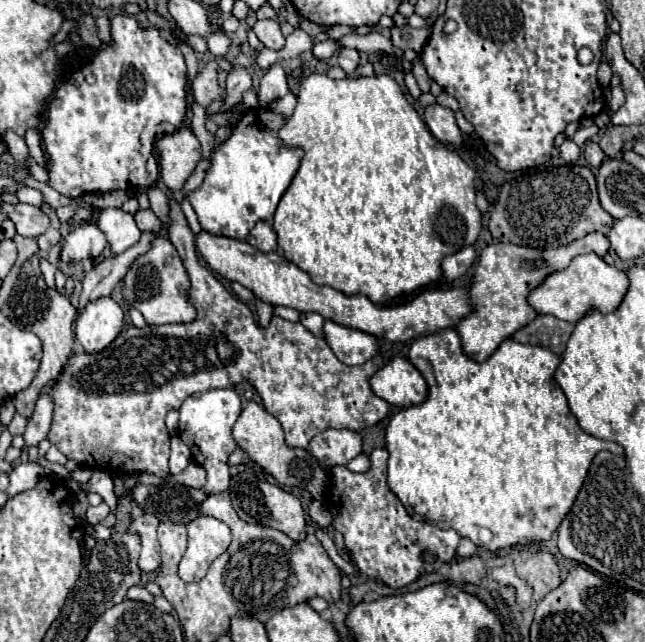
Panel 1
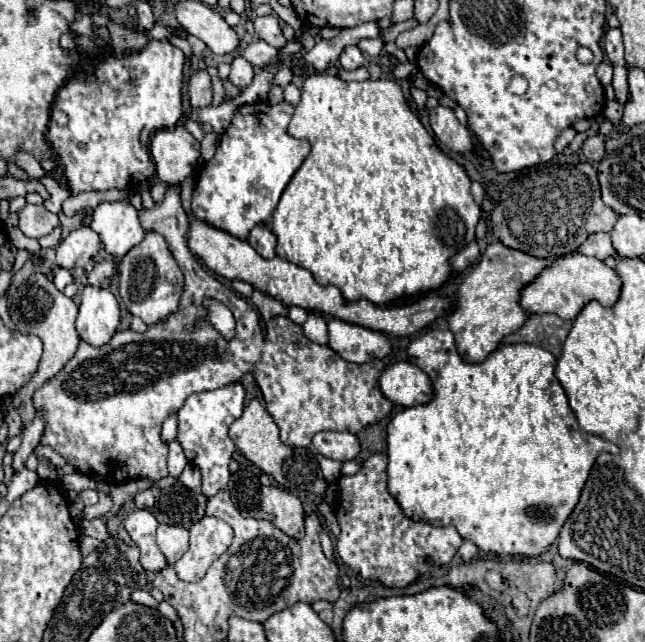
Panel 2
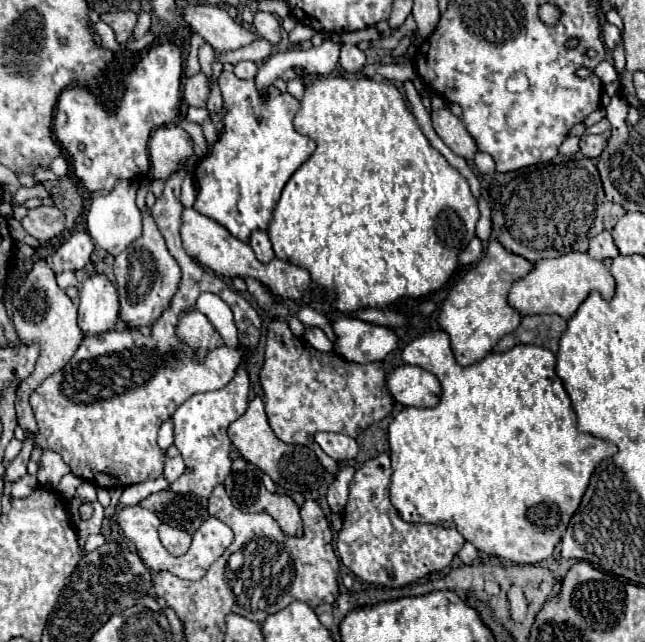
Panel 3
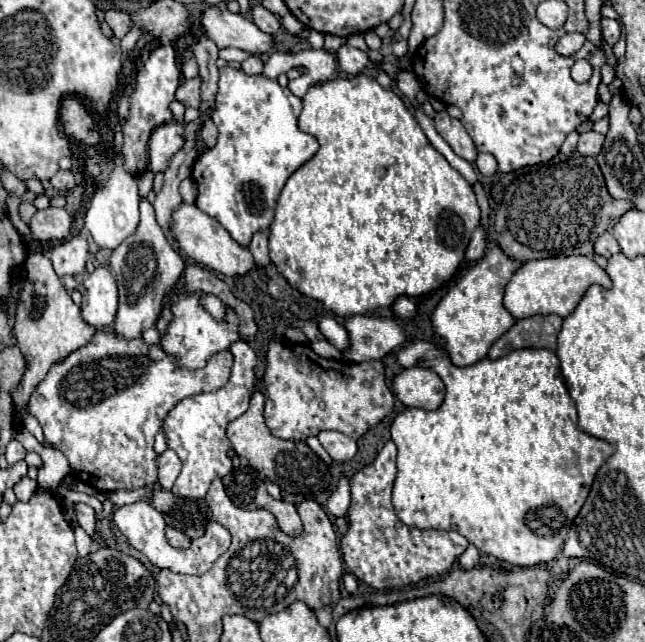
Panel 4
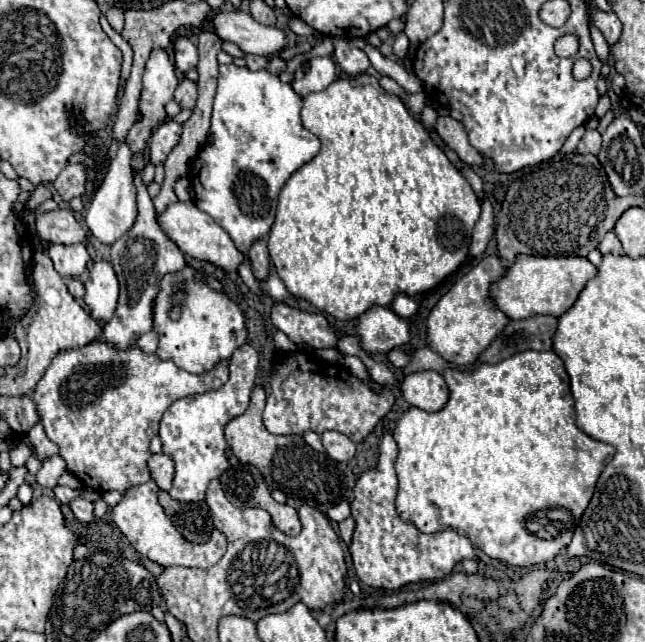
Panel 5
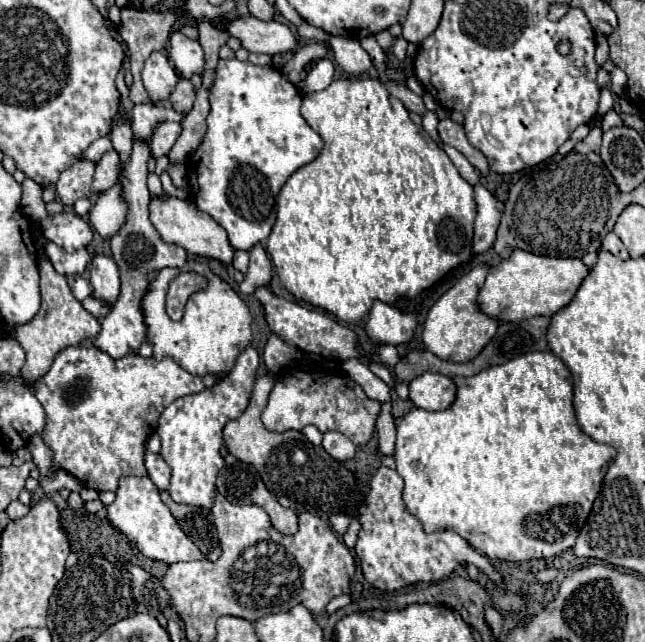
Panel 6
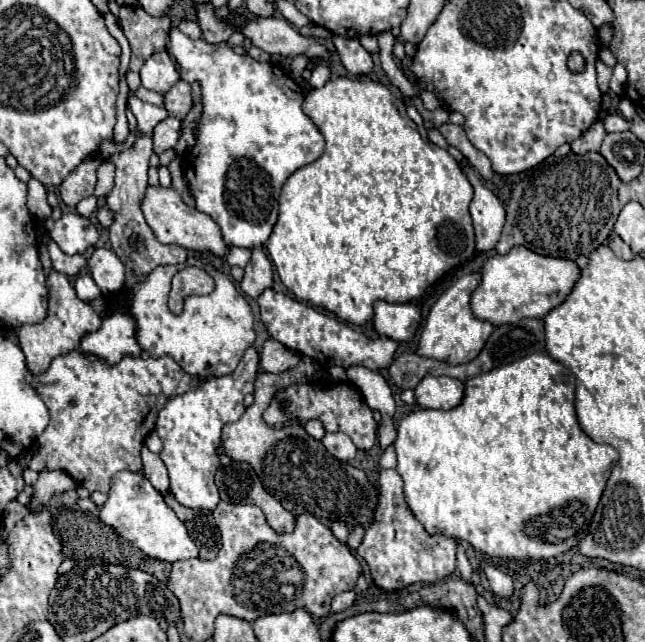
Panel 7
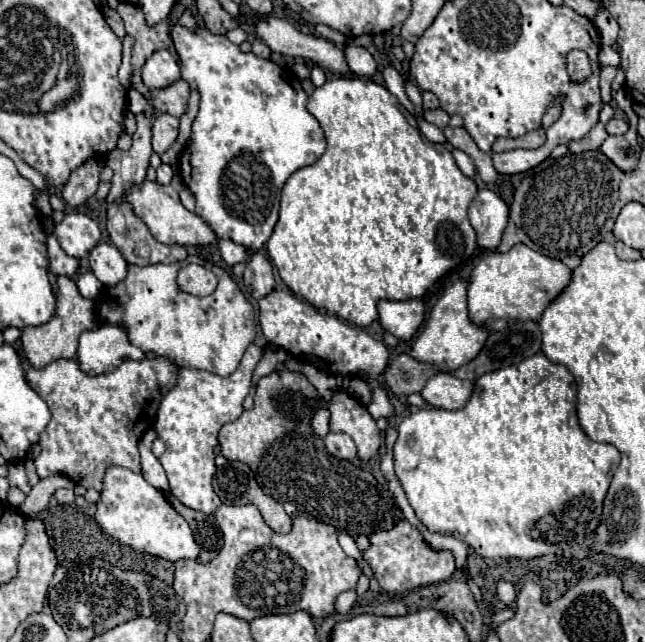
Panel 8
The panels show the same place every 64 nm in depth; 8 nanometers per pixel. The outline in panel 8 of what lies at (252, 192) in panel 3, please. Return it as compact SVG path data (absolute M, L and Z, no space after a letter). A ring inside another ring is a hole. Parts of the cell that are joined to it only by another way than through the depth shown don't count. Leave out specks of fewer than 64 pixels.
M174 26L172 42L180 60L182 78L200 92L200 110L192 124L192 136L180 156L180 176L196 198L196 214L202 216L222 240L232 240L248 250L260 250L278 220L278 202L284 182L298 168L314 164L326 150L326 138L316 118L306 110L306 92L294 73L284 72L272 60L242 54L226 36L214 36L206 28L190 32Z

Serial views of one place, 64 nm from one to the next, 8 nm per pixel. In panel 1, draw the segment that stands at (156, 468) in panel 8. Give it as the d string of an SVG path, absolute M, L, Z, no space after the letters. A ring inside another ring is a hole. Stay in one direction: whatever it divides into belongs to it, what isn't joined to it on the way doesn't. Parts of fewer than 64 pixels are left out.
M172 436L172 454L170 454L170 474L176 476L180 474L182 470L188 468L192 460L192 454L190 454L190 448L178 438L178 436Z

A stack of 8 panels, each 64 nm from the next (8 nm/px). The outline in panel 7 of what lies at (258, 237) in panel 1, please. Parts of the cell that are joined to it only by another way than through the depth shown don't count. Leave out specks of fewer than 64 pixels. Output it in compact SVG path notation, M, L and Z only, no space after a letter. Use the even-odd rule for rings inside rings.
M254 248L252 258L250 258L248 266L244 268L244 280L240 282L242 292L252 298L258 298L260 292L264 292L264 288L272 286L272 272L274 272L272 262L264 254L264 250Z

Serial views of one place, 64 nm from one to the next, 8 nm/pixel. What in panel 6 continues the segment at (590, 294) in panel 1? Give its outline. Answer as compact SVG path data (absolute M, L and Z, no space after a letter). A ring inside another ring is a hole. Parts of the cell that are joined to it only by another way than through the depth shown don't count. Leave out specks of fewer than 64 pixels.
M512 252L508 260L492 266L486 276L486 284L480 290L478 304L502 322L520 322L532 316L552 316L568 306L580 288L582 280L590 274L590 268L580 258L548 258L532 252Z

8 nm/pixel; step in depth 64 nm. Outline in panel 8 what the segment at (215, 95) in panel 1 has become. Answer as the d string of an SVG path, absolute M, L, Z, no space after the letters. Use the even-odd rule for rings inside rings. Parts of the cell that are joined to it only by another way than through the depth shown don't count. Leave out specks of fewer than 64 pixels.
M138 73L132 74L130 82L140 94L144 94L148 98L150 106L154 106L156 112L166 112L166 114L172 114L176 118L186 114L188 98L190 98L188 82L178 80L176 84L172 84L168 88L162 88L162 90L154 90L154 92L144 86Z

